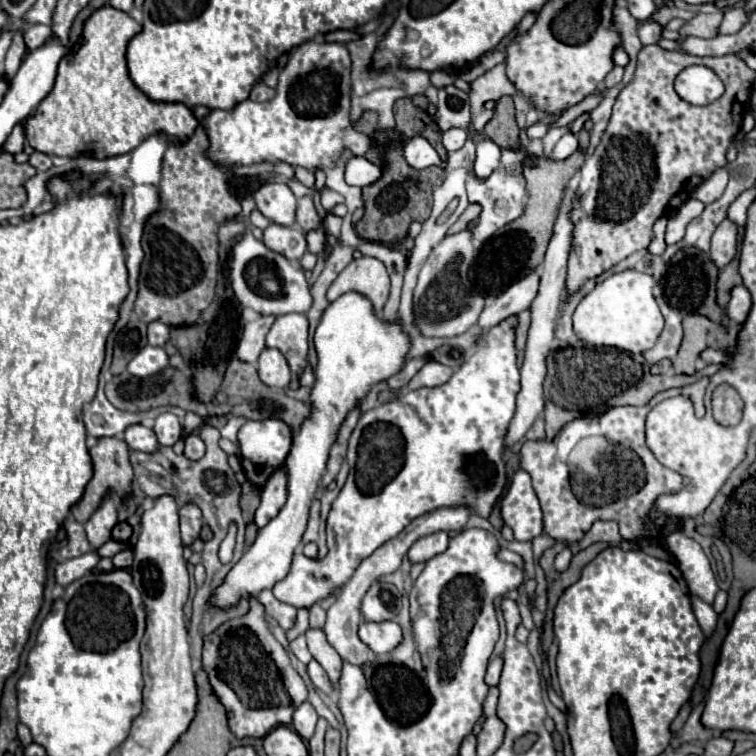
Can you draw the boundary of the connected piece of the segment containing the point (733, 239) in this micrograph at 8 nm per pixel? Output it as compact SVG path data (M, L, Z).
M725 219L711 239L711 259L717 267L725 267L737 251L737 227Z

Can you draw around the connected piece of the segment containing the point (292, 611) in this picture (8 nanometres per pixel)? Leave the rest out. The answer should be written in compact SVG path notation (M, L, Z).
M261 591L259 601L263 601L263 607L265 607L265 613L269 617L273 617L283 629L289 629L293 623L295 623L295 615L297 615L297 609L287 605L287 603L281 603L281 601L269 601L269 591Z

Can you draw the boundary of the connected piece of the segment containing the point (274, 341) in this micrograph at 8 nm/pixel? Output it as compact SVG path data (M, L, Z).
M303 313L279 315L267 333L267 347L279 349L285 355L291 371L301 375L307 363L307 335L309 323Z

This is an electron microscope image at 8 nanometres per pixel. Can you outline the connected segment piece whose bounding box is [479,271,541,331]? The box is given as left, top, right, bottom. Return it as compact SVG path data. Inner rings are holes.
M533 271L527 277L523 277L521 281L515 281L509 289L505 289L501 295L495 297L495 301L491 305L487 305L481 313L481 329L491 329L493 325L497 325L501 319L521 313L523 309L531 307L533 297L537 297L537 289L539 289L539 273Z

